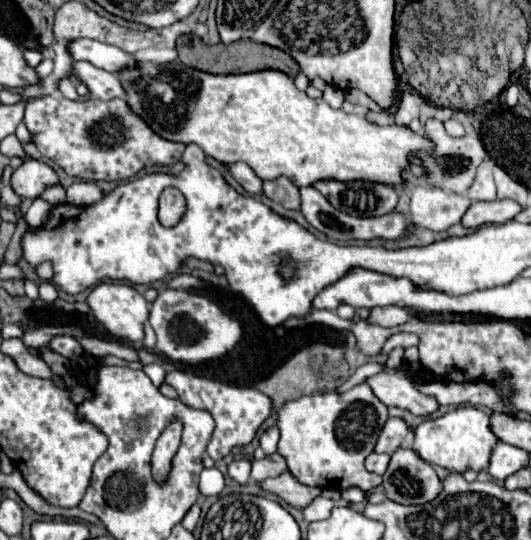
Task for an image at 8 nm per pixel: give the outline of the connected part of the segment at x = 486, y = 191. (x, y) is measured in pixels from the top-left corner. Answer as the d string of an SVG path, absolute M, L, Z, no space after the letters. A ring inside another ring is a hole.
M491 162L481 164L473 186L467 190L467 196L471 200L483 200L483 202L495 200L495 182L493 182L493 174L491 174Z

